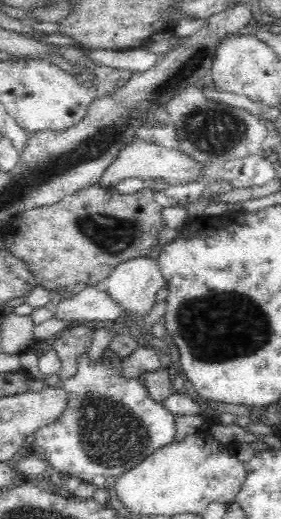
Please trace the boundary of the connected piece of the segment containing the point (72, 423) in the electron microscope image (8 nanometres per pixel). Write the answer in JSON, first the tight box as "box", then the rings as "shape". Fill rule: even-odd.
{"box":[31,351,175,483],"shape":[[[83,351],[77,357],[77,370],[73,376],[58,381],[54,386],[66,394],[66,407],[59,417],[40,426],[31,438],[45,451],[53,469],[64,477],[71,475],[85,483],[91,483],[98,475],[112,480],[143,462],[147,455],[168,443],[175,435],[174,414],[149,395],[143,377],[125,378],[121,362],[117,366],[107,366],[101,359],[91,362],[87,351]]]}

